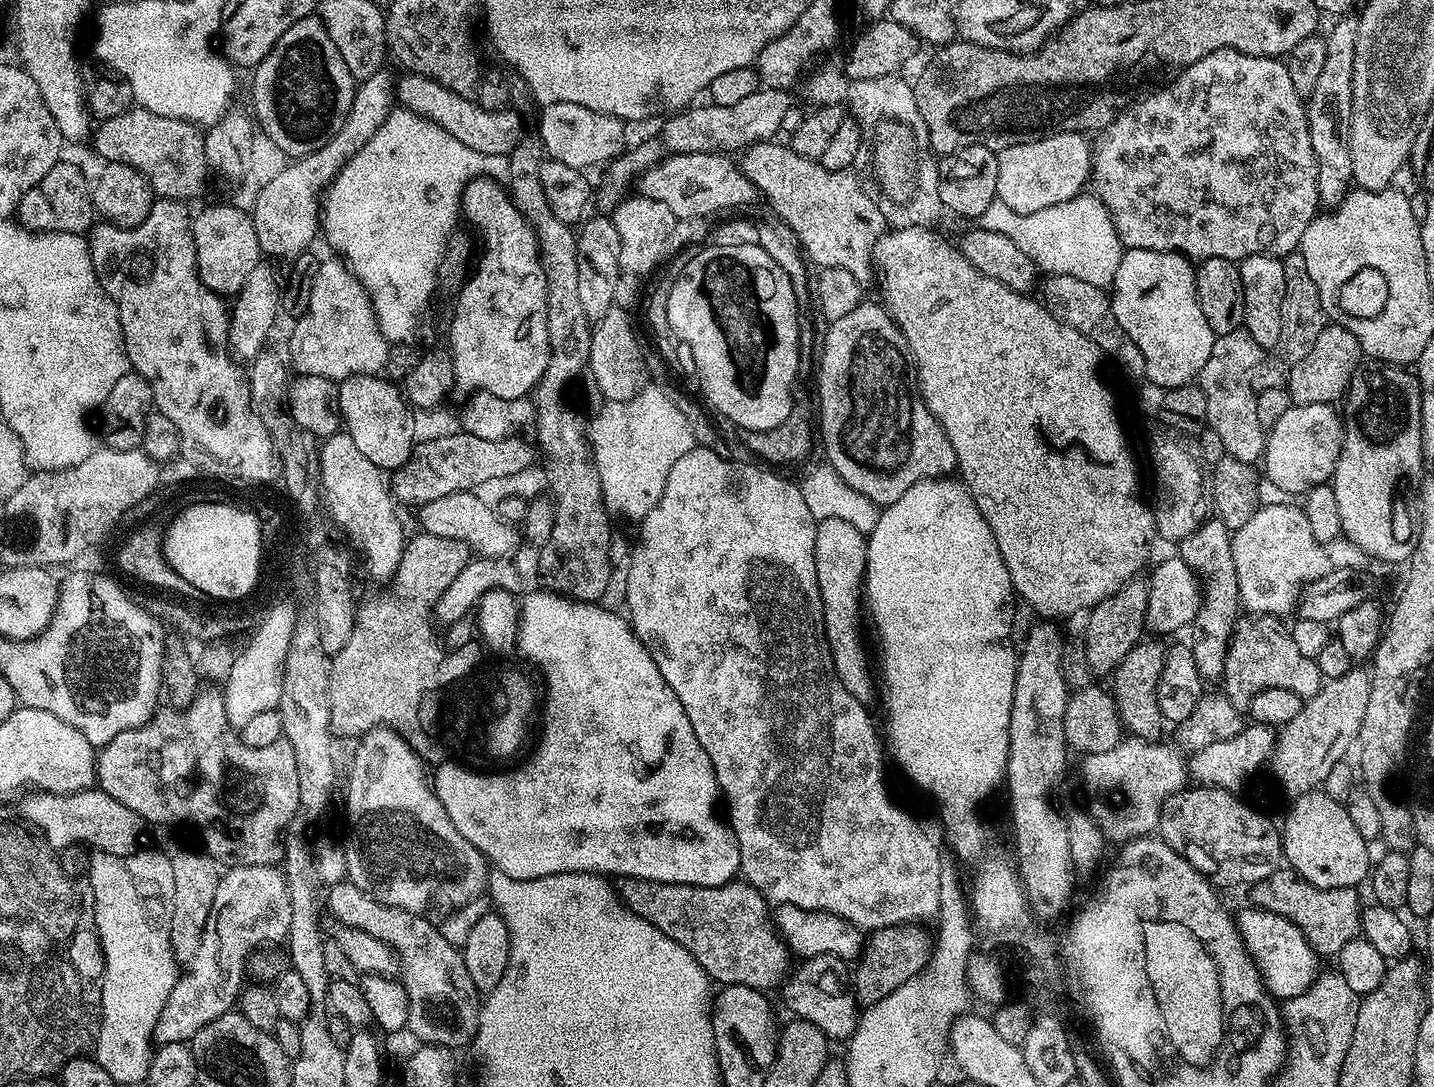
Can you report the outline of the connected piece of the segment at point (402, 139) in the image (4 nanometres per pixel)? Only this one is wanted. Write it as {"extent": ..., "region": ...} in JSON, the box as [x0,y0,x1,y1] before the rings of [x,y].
{"extent":[322,110,508,345],"region":[[[393,110],[389,112],[386,122],[382,122],[382,126],[378,126],[378,130],[374,130],[374,138],[367,140],[345,162],[342,170],[332,177],[326,189],[326,195],[322,200],[322,236],[328,239],[329,246],[336,251],[333,253],[342,257],[349,271],[356,276],[358,282],[368,293],[369,298],[372,300],[373,312],[376,315],[381,334],[393,345],[404,344],[407,340],[414,339],[416,331],[420,328],[420,319],[423,318],[424,311],[427,310],[428,303],[431,302],[432,295],[436,292],[436,275],[440,272],[440,263],[446,260],[448,241],[454,232],[452,227],[456,224],[456,215],[459,214],[460,204],[462,208],[462,201],[464,200],[464,187],[478,176],[486,176],[501,182],[507,181],[508,159],[507,155],[491,156],[490,154],[480,154],[475,150],[470,150],[469,146],[464,146],[462,142],[458,142],[454,135],[426,117],[417,116],[409,110]]]}

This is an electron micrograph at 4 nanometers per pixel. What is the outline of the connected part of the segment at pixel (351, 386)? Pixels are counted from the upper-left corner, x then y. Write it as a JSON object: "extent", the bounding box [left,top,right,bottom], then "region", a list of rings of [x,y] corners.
{"extent":[338,375,414,470],"region":[[[354,375],[338,384],[338,407],[343,427],[354,438],[358,450],[374,462],[382,470],[401,468],[412,456],[414,439],[412,440],[412,416],[409,405],[396,388],[384,376]]]}

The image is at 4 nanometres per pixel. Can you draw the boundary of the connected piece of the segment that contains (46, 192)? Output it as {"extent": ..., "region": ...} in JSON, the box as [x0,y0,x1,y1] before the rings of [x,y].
{"extent":[18,162,94,234],"region":[[[61,162],[38,182],[22,198],[18,209],[18,220],[23,227],[33,232],[75,232],[84,234],[93,227],[94,209],[92,207],[92,189],[90,180],[76,164]]]}

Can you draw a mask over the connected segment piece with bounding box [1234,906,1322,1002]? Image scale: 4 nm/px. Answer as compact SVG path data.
M1247 907L1240 913L1237 911L1234 919L1244 940L1244 947L1248 949L1248 954L1263 979L1264 987L1280 1002L1301 996L1316 981L1316 977L1321 975L1321 957L1317 956L1302 930L1294 926L1294 922L1273 912L1267 912L1264 908Z

